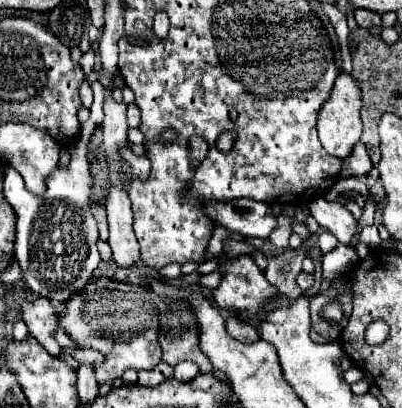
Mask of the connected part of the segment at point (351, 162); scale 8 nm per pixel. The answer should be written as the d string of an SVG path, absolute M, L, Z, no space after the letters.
M358 142L354 146L354 150L350 152L350 156L342 162L342 174L340 178L346 178L346 176L354 176L354 174L368 174L372 170L372 162L370 162L370 156L368 156L368 150L362 142Z

